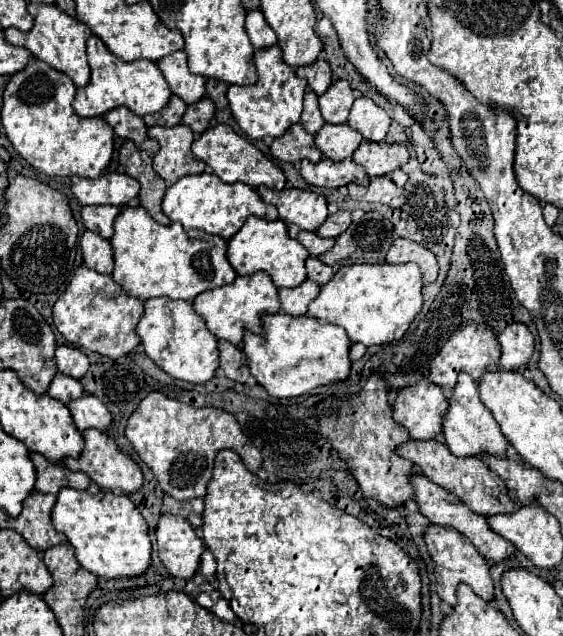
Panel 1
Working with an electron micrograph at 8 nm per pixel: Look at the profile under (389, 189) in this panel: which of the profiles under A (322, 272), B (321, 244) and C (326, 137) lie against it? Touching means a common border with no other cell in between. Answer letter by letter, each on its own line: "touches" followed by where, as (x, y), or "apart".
A: apart
B: apart
C: apart

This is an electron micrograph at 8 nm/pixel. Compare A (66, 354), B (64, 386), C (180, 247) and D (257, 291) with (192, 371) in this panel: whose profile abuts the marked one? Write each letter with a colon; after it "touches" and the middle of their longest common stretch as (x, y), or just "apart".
A: apart
B: apart
C: touches (168, 297)
D: touches (203, 321)

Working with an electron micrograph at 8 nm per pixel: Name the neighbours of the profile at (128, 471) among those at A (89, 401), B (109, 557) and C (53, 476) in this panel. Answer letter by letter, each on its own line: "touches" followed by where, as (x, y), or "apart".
A: touches (94, 428)
B: touches (107, 490)
C: touches (76, 471)

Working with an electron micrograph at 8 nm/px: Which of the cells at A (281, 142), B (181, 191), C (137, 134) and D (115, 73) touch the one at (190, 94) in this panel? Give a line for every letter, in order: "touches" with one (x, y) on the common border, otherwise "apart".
A: apart
B: apart
C: apart
D: touches (164, 77)

